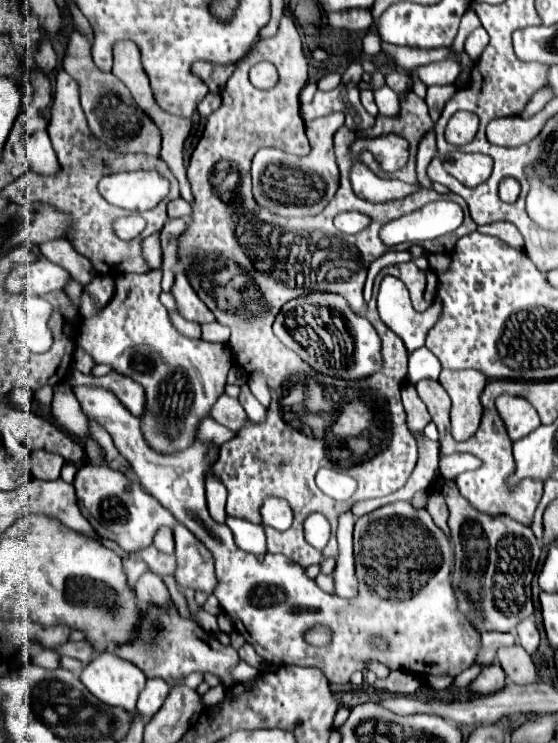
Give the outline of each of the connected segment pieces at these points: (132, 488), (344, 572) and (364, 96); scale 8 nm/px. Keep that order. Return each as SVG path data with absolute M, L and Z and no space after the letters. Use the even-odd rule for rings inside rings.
M84 465L78 469L74 479L78 501L86 507L86 513L90 515L94 529L110 539L116 541L126 553L134 553L136 549L144 549L150 545L150 539L154 539L156 531L162 525L173 528L178 521L168 509L164 509L150 493L146 493L138 481L130 479L128 475L120 473L118 469L112 469L108 465Z
M352 511L342 513L338 517L338 557L332 577L334 577L334 593L346 599L356 597L358 593L358 583L354 575L354 555L352 555L352 527L354 527Z
M364 89L364 91L360 93L360 99L362 99L364 109L366 109L370 115L378 115L378 107L376 107L376 103L374 103L374 91L372 91L372 89Z

